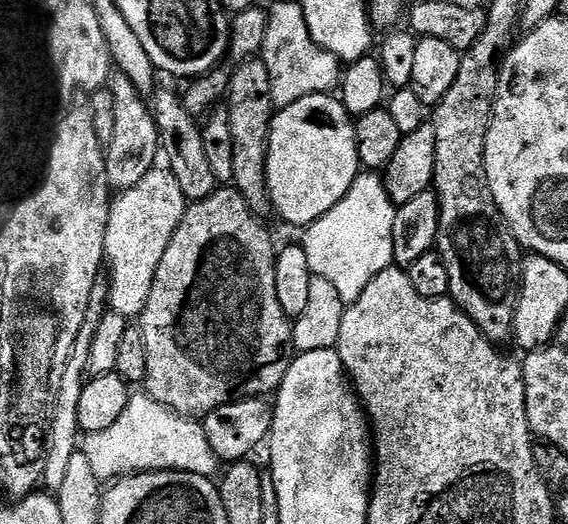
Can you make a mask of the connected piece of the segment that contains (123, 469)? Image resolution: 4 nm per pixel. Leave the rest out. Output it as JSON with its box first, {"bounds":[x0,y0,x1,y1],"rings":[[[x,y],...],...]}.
{"bounds":[81,392,217,483],"rings":[[[146,392],[128,396],[125,411],[117,415],[117,421],[103,431],[88,433],[82,438],[81,451],[89,461],[93,475],[99,483],[111,483],[136,473],[150,473],[152,471],[174,471],[176,474],[196,473],[202,477],[214,478],[217,458],[205,439],[200,422],[190,416],[176,413],[174,409],[148,397]]]}

